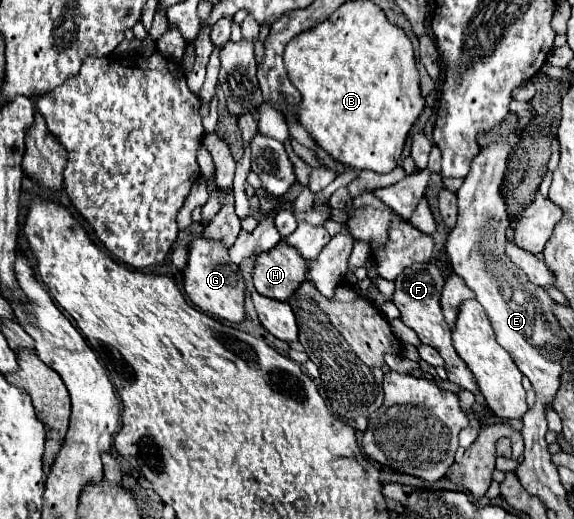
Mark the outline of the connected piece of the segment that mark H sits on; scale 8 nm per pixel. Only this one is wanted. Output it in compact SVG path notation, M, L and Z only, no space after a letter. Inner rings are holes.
M279 242L269 252L261 252L253 270L255 290L273 300L289 300L289 296L307 280L307 262L301 254Z

